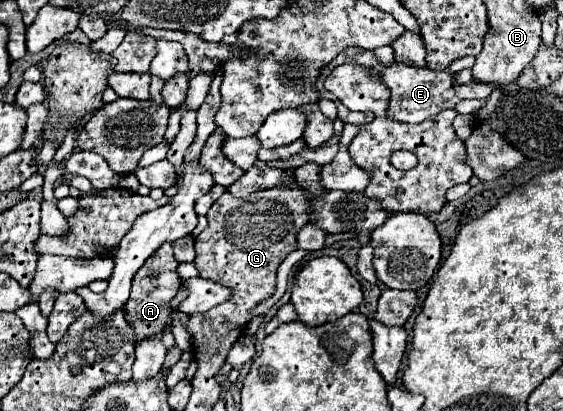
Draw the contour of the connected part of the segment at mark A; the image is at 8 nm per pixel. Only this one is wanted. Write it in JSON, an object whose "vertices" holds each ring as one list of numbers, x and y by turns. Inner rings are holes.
{"vertices":[[167,244,167,246,161,246,151,258,147,258,147,262,135,274,133,286,131,286,131,296,129,296,127,304,123,306,123,312,125,312,127,324,133,328,137,342,163,334,165,330,171,328,171,322,173,322,171,314,177,312,177,308,171,308,171,300,177,294,177,288,181,286,181,278,177,274,177,264,179,262,173,258,173,248,171,248,171,244]]}

